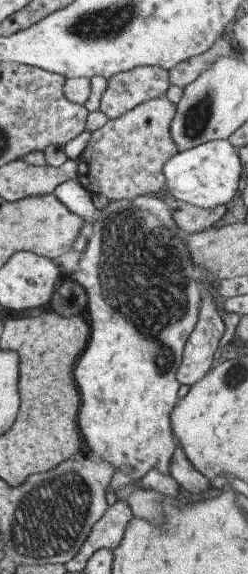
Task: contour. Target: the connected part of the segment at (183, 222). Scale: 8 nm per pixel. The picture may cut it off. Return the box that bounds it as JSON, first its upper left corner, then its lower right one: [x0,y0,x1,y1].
[173,202,225,234]

